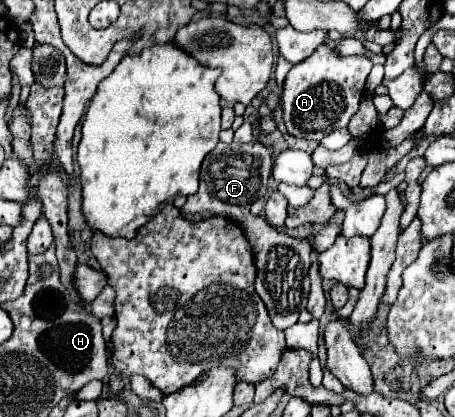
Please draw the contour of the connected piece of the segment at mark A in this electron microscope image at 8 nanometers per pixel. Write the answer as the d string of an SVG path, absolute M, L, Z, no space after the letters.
M326 43L320 45L308 59L294 65L284 81L282 107L284 123L290 135L320 141L330 131L348 127L348 121L358 111L358 103L366 85L372 61L366 55L340 55Z

